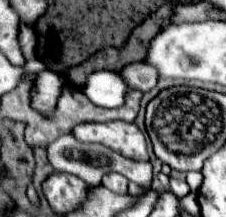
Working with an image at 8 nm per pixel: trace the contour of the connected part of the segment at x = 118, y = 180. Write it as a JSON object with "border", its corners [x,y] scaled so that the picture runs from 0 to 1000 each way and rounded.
{"border":[[[491,793],[456,811],[447,834],[447,853],[456,853],[456,862],[491,871],[500,889],[535,889],[535,899],[566,894],[566,848],[571,834],[562,834],[558,816],[509,793]]]}

